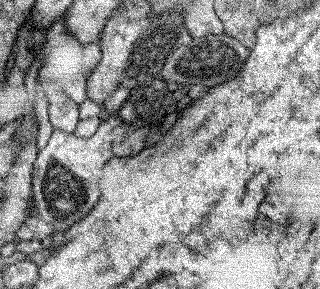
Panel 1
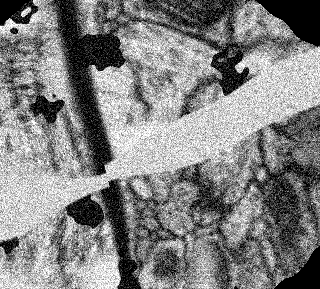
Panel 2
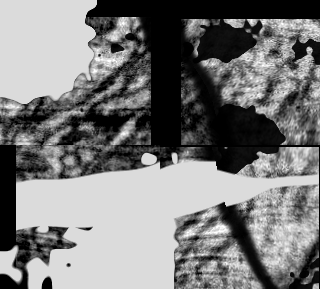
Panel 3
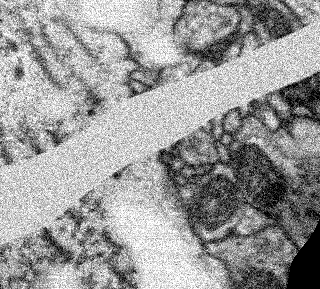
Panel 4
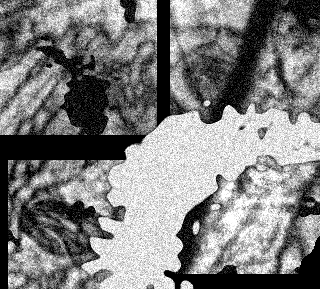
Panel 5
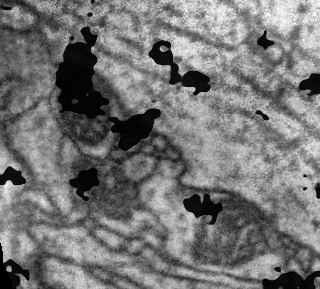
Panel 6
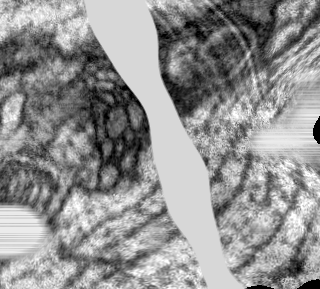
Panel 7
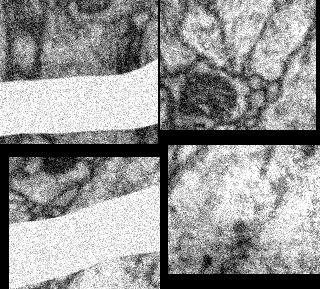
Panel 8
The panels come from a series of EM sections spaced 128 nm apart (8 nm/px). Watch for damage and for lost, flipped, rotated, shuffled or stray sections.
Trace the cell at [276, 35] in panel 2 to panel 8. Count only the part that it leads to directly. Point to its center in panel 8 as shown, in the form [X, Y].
[176, 56]

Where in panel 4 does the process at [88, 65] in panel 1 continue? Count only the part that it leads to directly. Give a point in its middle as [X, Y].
[269, 119]

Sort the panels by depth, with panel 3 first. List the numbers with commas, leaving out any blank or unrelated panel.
3, 8, 2, 4, 1, 6, 5, 7

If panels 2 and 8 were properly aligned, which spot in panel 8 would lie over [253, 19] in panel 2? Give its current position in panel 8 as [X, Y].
[165, 35]

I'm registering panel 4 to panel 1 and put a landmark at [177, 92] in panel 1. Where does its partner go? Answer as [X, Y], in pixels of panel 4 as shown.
[190, 168]

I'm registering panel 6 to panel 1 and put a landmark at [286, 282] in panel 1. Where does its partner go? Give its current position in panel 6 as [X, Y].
[295, 9]

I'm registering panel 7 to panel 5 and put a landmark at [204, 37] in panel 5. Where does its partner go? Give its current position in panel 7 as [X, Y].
[213, 7]

